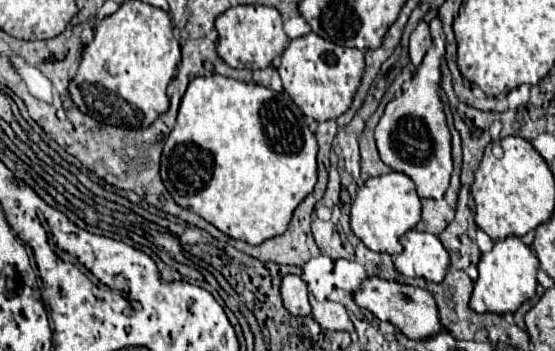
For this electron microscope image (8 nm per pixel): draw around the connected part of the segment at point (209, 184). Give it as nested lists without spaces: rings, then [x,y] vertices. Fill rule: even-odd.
[[[212,74],[212,76],[202,76],[202,78],[194,78],[188,84],[186,94],[182,96],[180,102],[180,110],[178,110],[178,120],[168,136],[168,140],[164,142],[164,152],[162,152],[162,180],[166,190],[170,192],[170,196],[176,200],[178,206],[182,208],[190,208],[192,212],[196,212],[198,216],[202,216],[206,222],[214,224],[220,232],[236,238],[236,240],[244,240],[248,244],[262,244],[268,238],[280,236],[290,222],[290,216],[294,212],[294,208],[314,190],[316,184],[316,152],[318,152],[318,144],[314,134],[310,132],[302,110],[294,104],[294,100],[286,94],[286,92],[274,92],[266,86],[260,84],[246,84],[234,78],[226,78],[220,74]]]

